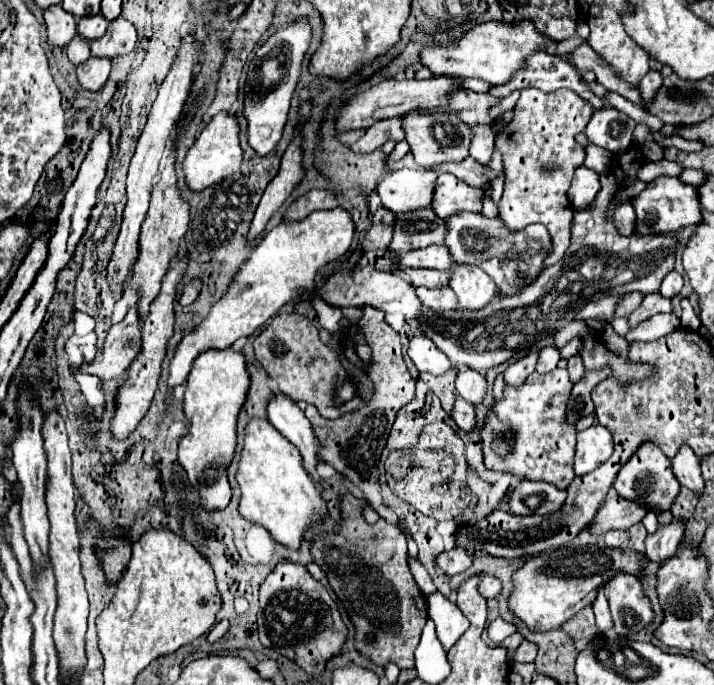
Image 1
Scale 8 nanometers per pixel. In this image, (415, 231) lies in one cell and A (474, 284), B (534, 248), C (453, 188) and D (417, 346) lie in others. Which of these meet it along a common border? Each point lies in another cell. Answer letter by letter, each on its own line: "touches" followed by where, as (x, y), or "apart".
A: apart
B: touches (447, 231)
C: touches (438, 214)
D: apart

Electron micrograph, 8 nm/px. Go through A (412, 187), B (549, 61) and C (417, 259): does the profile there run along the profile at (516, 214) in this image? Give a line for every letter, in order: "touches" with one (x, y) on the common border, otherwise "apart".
A: apart
B: touches (561, 89)
C: apart

